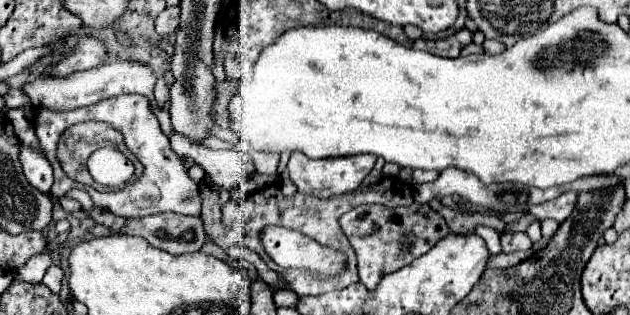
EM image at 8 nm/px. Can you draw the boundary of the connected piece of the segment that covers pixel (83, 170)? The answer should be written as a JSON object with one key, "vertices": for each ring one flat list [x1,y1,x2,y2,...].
{"vertices":[[77,123,71,129,67,129,67,133,63,133,61,141,59,141,59,149,57,149,57,157,63,169,69,169,69,177,83,183,83,185,91,185,99,191,105,191,101,185,97,185,85,163,89,155,95,149,101,147,115,147,119,151,127,151,127,145,123,141,123,135,115,129,111,129,111,125,103,125,103,123]]}

